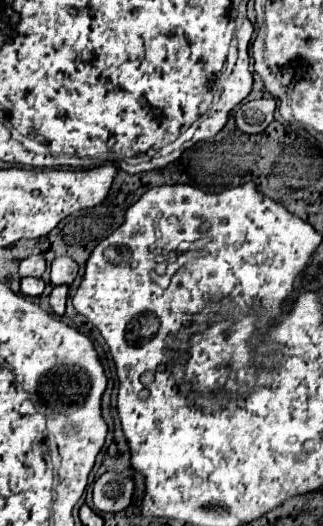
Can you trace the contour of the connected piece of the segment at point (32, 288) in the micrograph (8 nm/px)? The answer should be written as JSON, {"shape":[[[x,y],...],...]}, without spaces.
{"shape":[[[22,278],[20,290],[24,296],[40,296],[44,292],[44,280],[40,278]]]}

